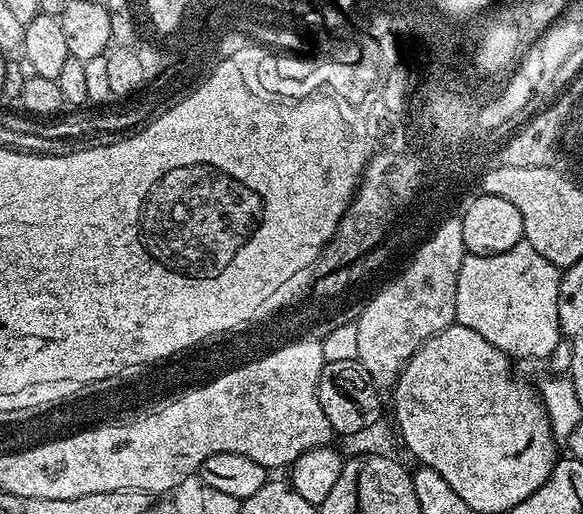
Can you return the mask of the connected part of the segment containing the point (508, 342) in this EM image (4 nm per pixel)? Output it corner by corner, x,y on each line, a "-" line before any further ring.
521,240
517,246
494,256
465,253
462,268
458,268
456,285
455,325
471,328
487,342
513,360
519,358
548,358
562,343
558,320
558,292
562,277
561,267
550,264
546,256
534,252
530,243

